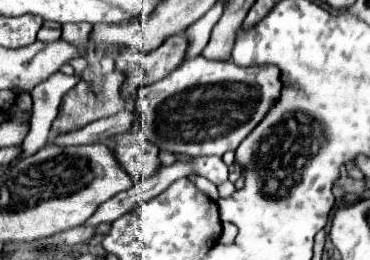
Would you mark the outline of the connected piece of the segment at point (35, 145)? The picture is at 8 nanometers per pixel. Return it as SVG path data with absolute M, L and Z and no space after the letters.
M57 71L57 75L51 75L49 79L41 81L33 91L33 113L29 123L33 123L33 127L29 127L29 135L23 141L23 157L39 151L47 139L49 139L49 131L51 131L51 123L55 121L55 117L59 115L59 105L63 101L63 95L73 89L79 83L77 75L63 75Z

